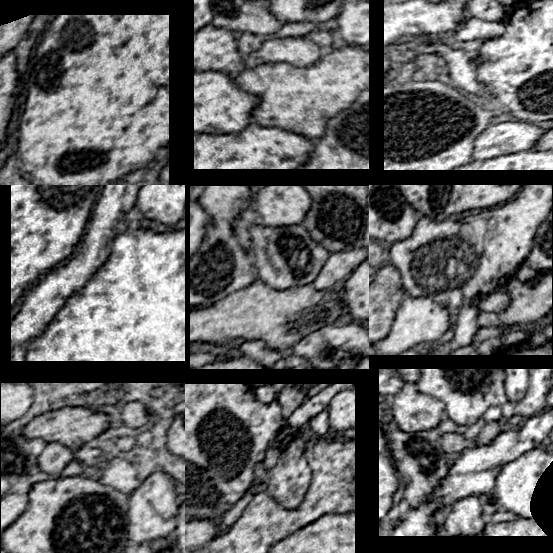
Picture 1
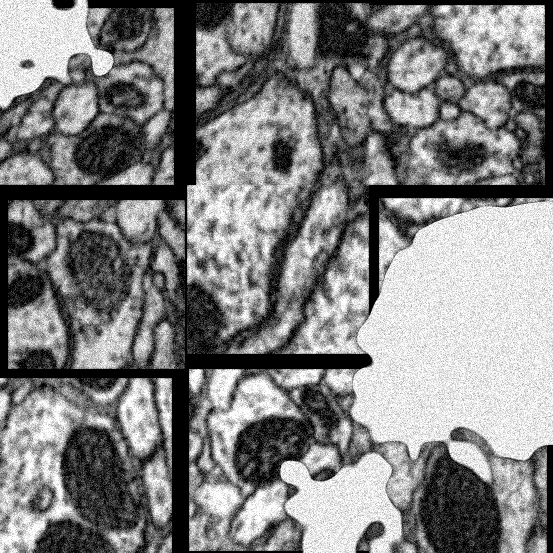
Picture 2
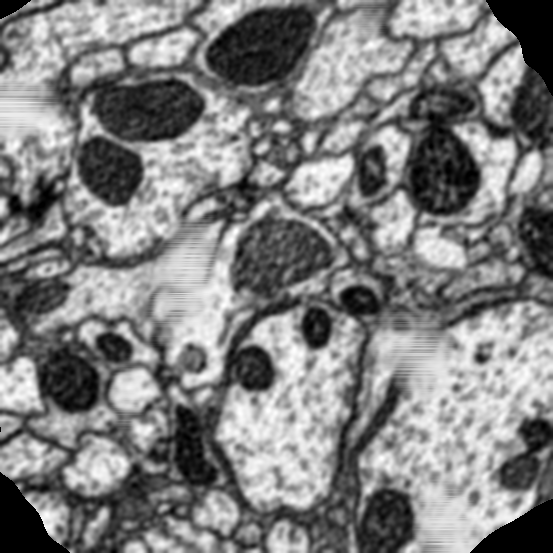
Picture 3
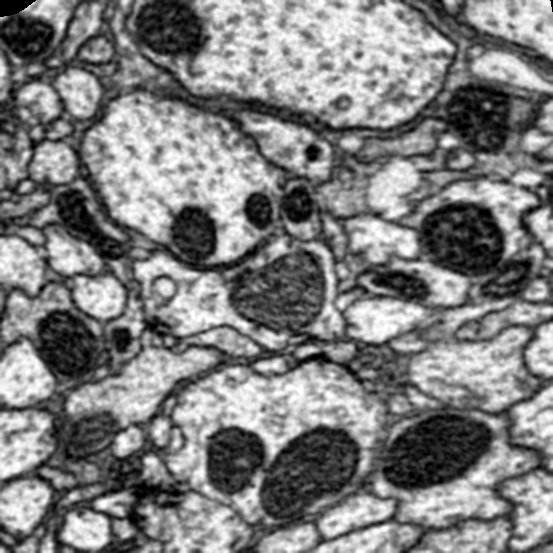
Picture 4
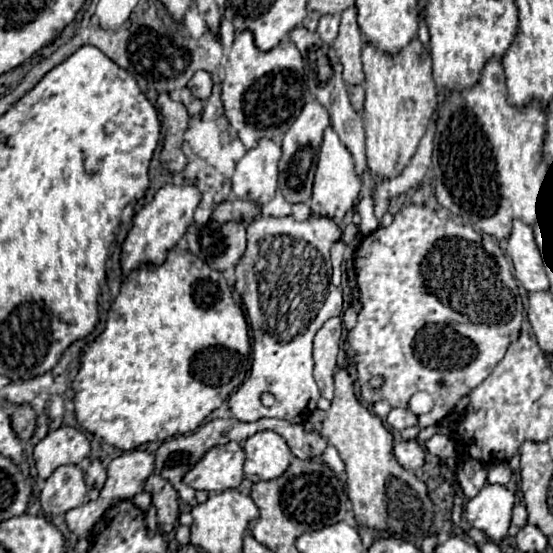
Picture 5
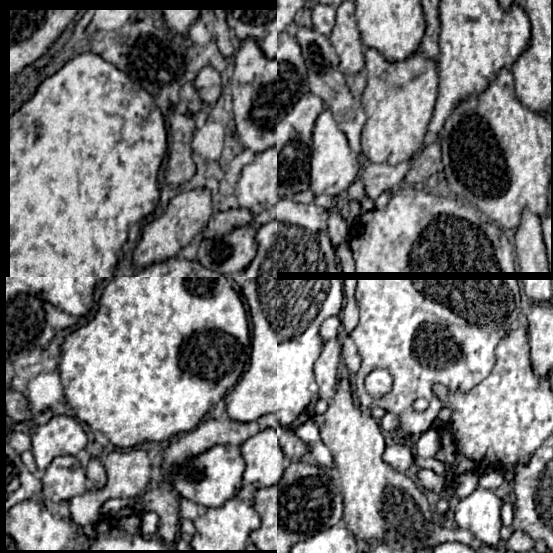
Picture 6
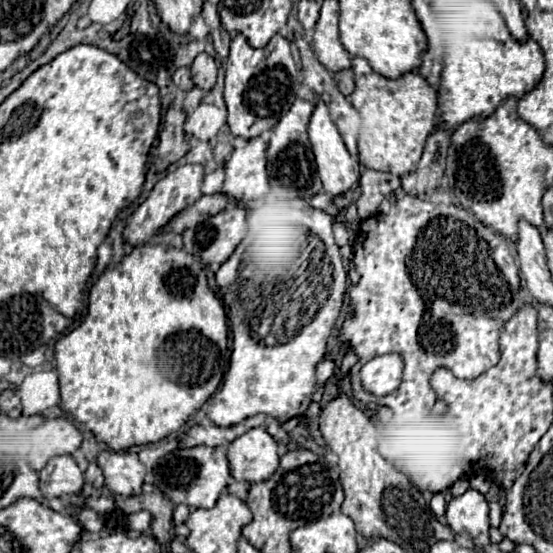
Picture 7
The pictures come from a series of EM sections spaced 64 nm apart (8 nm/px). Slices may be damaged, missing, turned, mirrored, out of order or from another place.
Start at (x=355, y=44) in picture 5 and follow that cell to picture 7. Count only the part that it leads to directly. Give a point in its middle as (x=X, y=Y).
(x=326, y=45)

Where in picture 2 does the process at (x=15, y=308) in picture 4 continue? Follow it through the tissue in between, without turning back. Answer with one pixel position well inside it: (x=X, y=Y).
(x=108, y=146)

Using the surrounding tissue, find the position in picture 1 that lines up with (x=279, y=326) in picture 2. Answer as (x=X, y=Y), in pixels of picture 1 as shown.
(x=87, y=258)

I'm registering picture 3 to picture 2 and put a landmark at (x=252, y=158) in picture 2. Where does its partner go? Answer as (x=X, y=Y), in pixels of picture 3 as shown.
(x=495, y=385)

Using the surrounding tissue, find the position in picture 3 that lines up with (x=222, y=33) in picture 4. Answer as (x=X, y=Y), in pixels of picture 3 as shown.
(x=416, y=476)

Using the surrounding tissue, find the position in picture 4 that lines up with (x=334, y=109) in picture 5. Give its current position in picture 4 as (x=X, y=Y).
(x=457, y=306)

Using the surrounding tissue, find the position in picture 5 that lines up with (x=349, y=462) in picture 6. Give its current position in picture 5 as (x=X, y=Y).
(x=352, y=460)

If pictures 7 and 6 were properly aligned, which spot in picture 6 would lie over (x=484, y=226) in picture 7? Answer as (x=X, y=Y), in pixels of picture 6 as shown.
(x=487, y=224)

